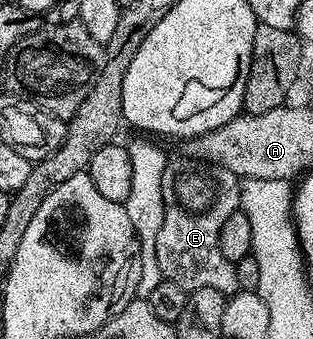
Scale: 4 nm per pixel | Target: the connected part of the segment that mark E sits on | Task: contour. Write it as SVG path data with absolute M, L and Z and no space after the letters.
M180 158L174 163L166 162L163 172L165 216L155 236L156 270L161 271L161 279L175 281L187 293L195 289L219 289L227 297L236 295L237 269L223 257L223 249L219 249L219 229L223 229L223 221L241 206L242 180L217 163Z

